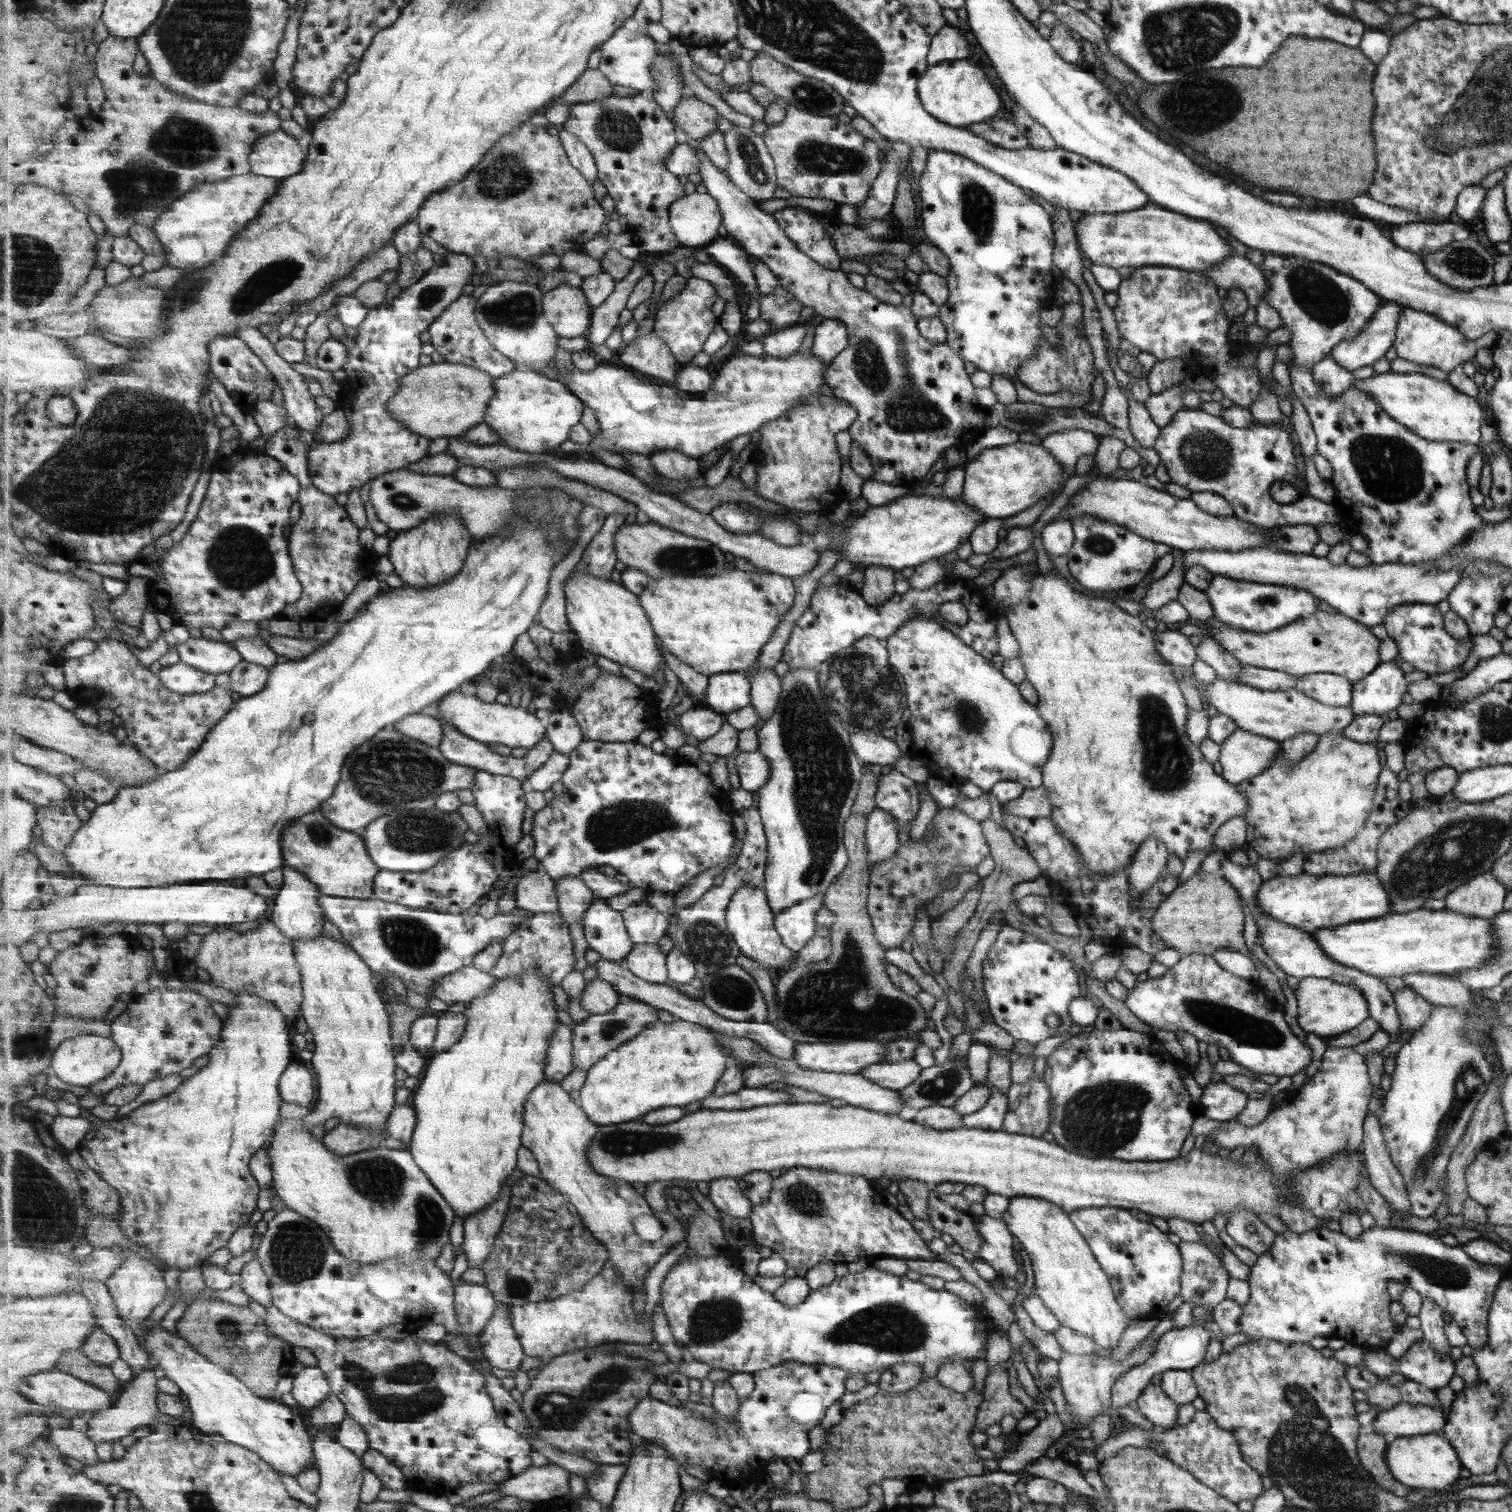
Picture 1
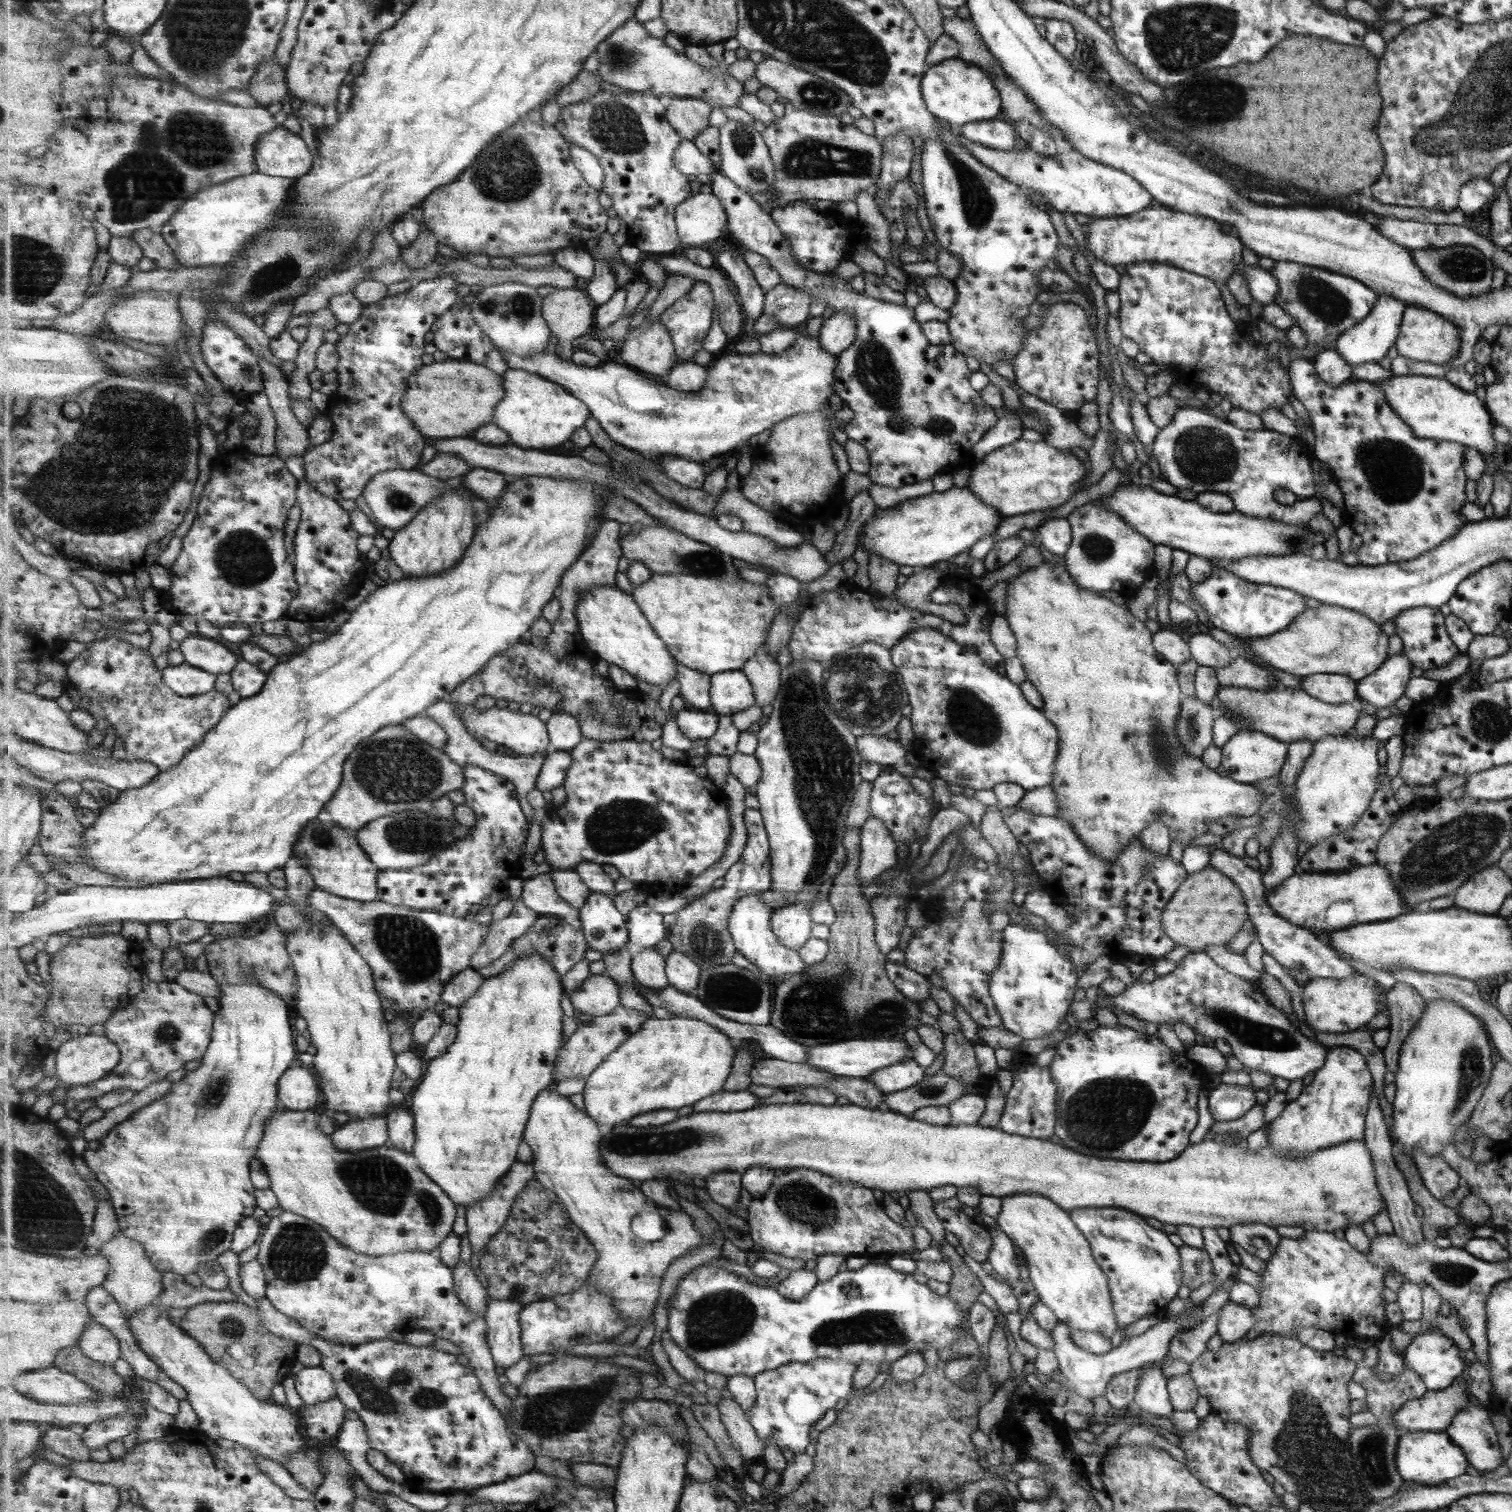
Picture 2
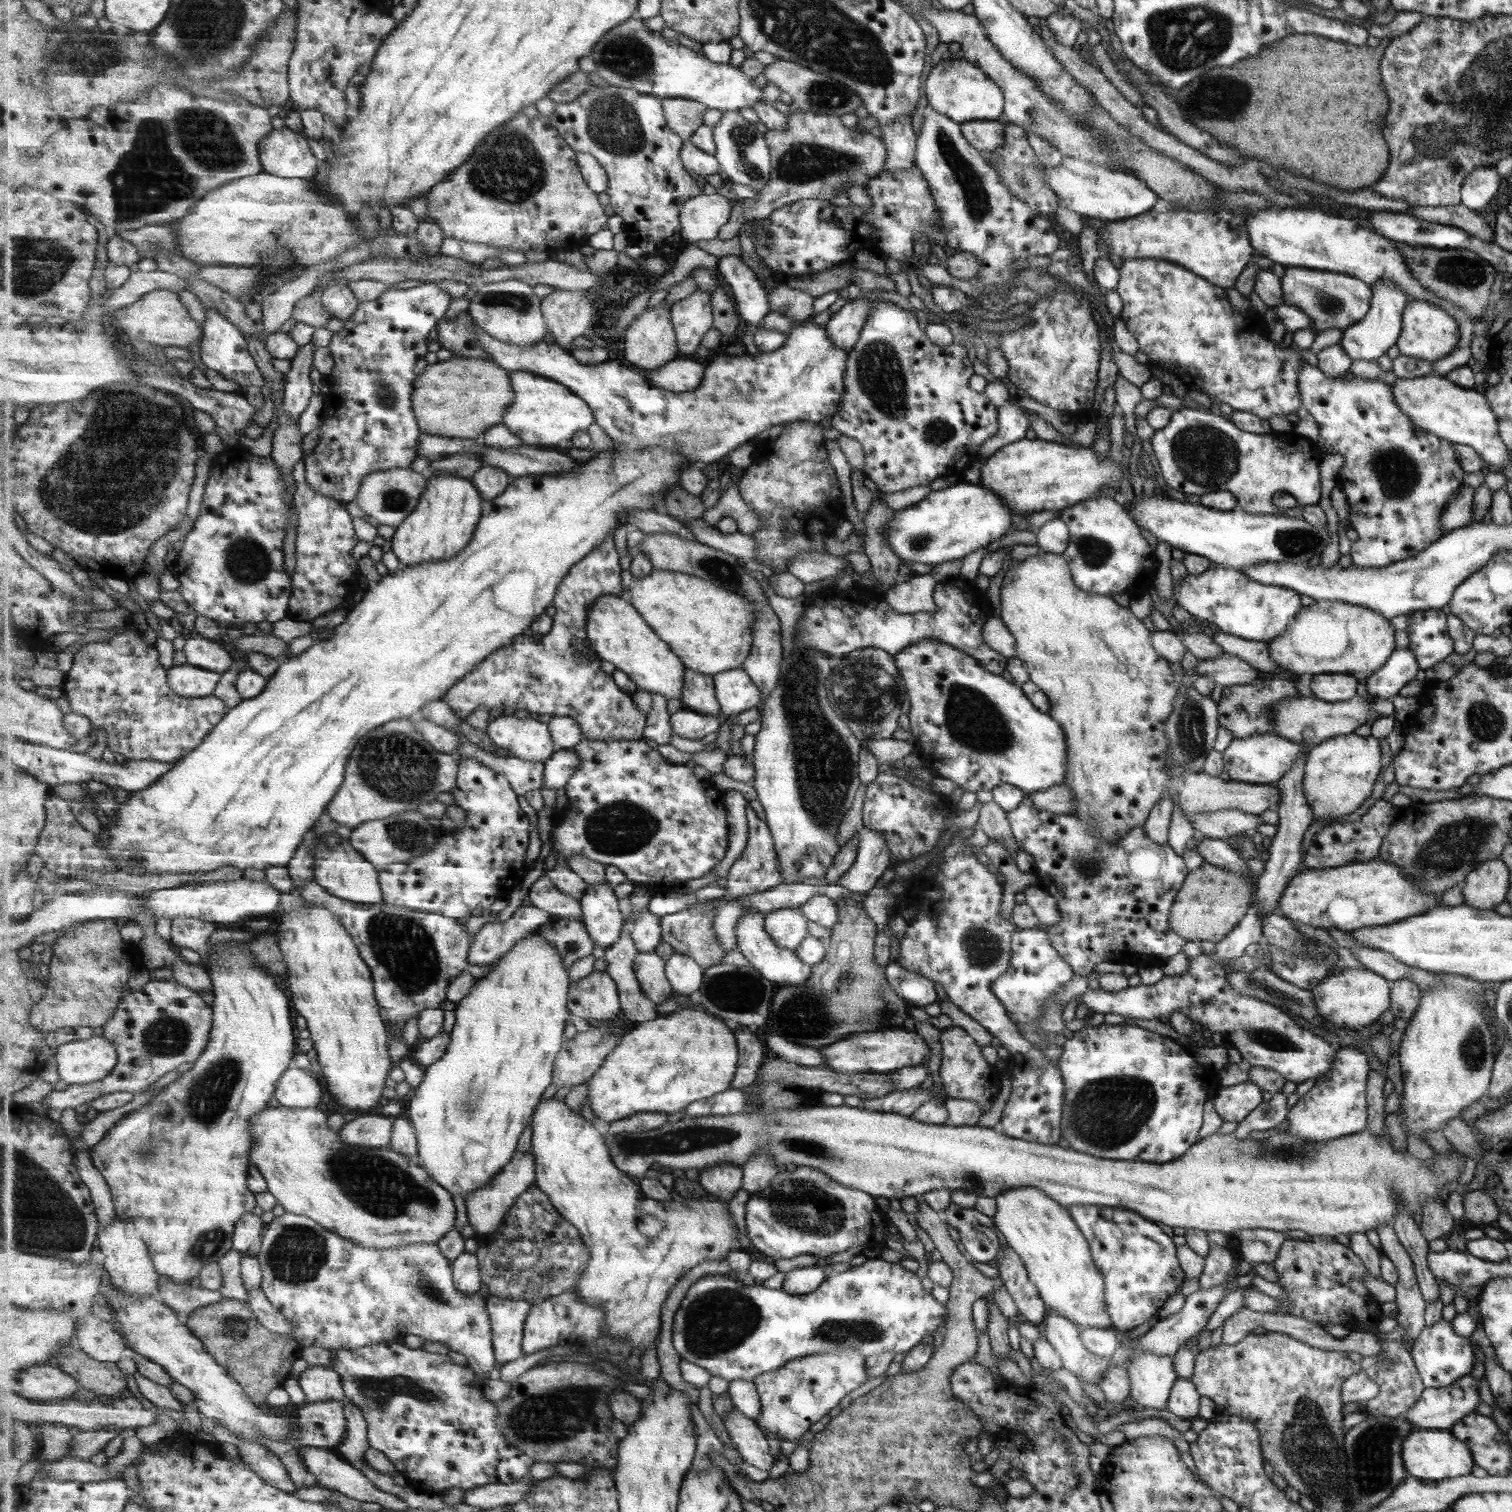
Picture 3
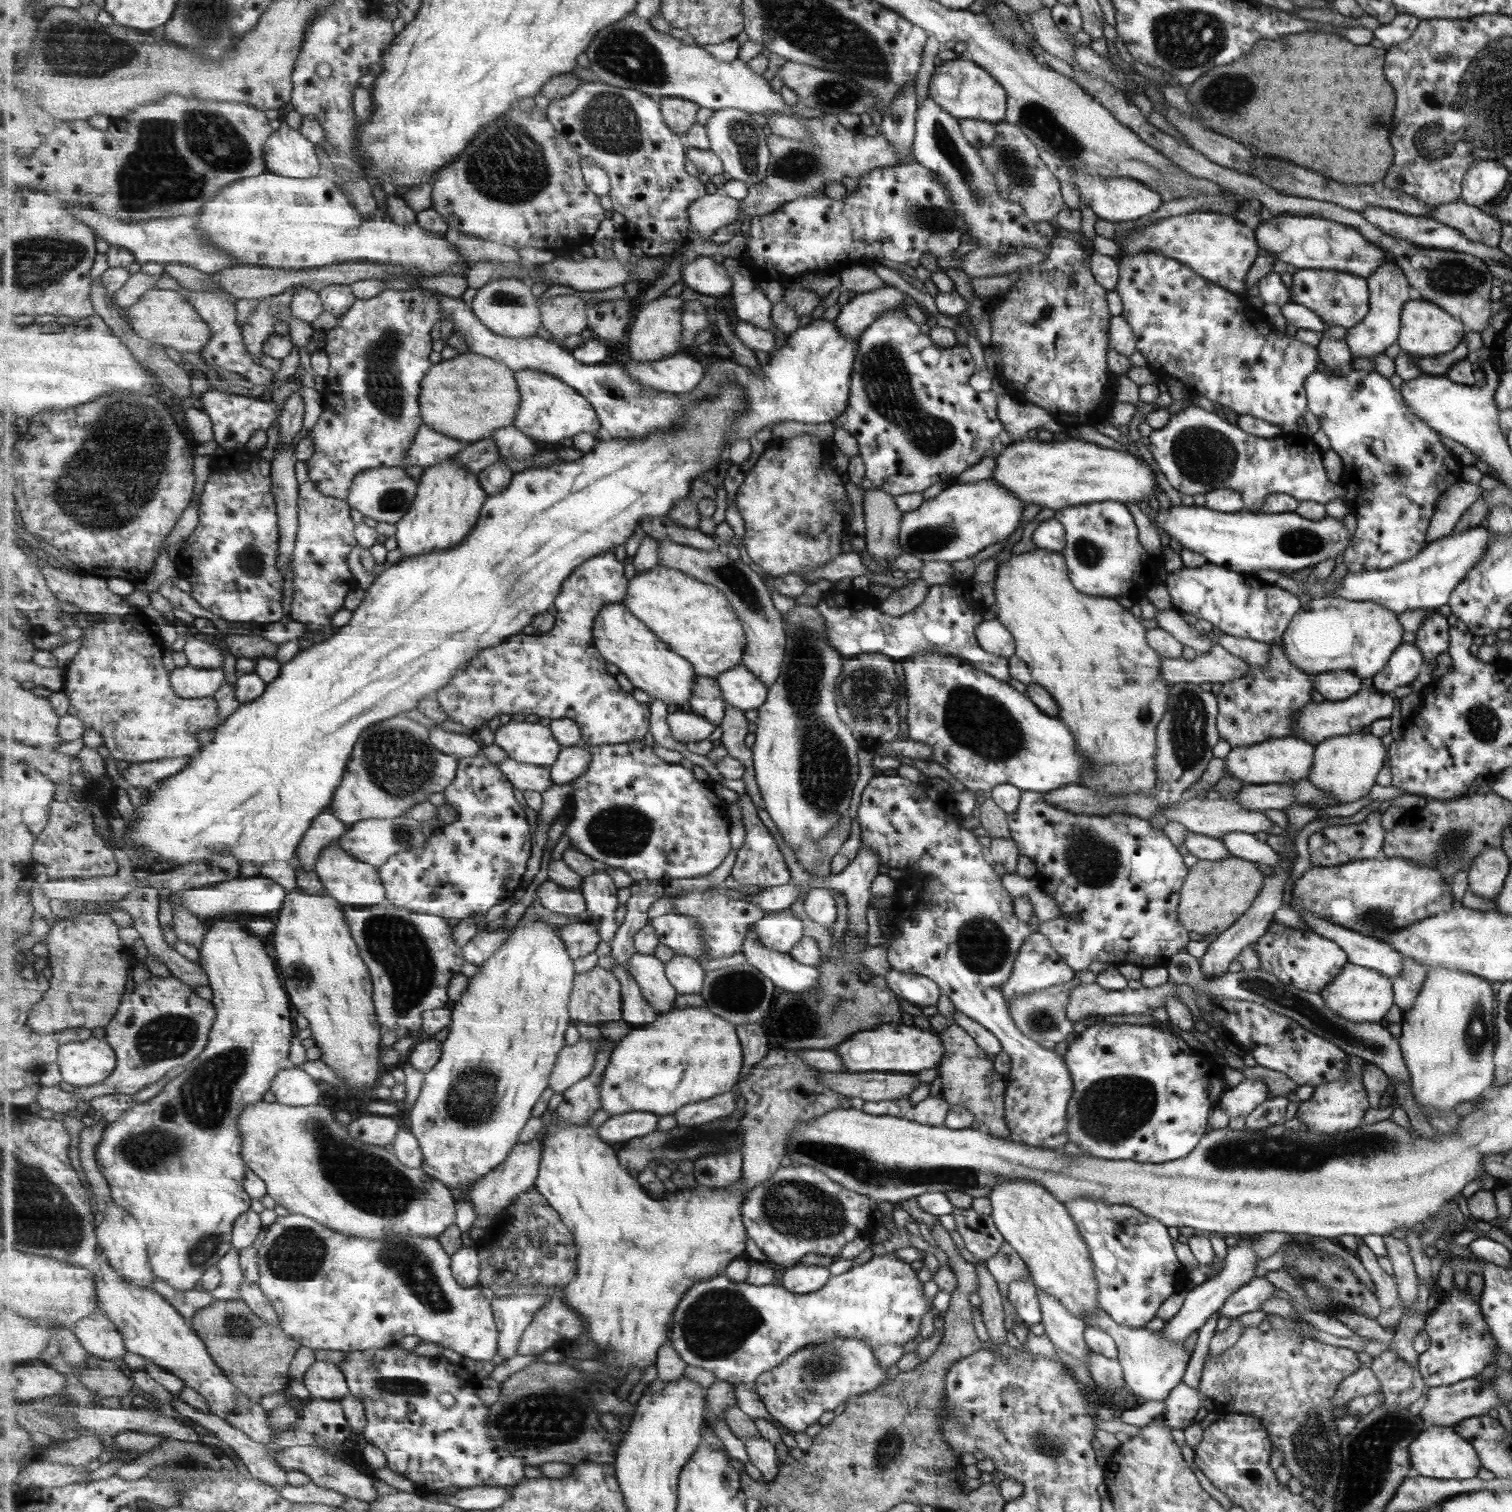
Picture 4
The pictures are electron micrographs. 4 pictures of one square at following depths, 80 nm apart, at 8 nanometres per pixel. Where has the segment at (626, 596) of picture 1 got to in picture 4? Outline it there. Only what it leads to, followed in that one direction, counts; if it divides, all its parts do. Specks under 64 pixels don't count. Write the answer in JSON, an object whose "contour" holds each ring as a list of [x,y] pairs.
{"contour":[[[624,603],[605,605],[598,612],[594,622],[594,639],[603,658],[615,664],[634,687],[667,704],[678,705],[679,709],[688,709],[690,698],[694,696],[694,676],[697,675],[694,666],[683,655],[671,650],[670,645],[663,642]]]}

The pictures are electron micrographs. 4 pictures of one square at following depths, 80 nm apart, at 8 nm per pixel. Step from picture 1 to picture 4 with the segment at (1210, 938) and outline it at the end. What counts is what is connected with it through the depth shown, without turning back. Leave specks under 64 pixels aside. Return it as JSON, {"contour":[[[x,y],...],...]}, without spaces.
{"contour":[[[1230,856],[1225,860],[1198,860],[1189,869],[1181,888],[1181,900],[1178,904],[1178,923],[1186,931],[1196,932],[1201,937],[1217,936],[1237,918],[1241,917],[1258,896],[1265,875],[1257,870],[1255,863],[1246,859]]]}

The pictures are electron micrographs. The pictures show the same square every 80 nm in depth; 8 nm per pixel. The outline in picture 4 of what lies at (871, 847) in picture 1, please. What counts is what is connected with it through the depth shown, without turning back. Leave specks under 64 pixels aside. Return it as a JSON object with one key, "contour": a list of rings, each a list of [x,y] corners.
{"contour":[[[759,808],[759,816],[761,817],[761,821],[763,821],[763,824],[771,830],[773,838],[775,838],[777,844],[779,844],[779,850],[781,850],[785,862],[787,862],[789,872],[791,872],[791,881],[795,885],[802,885],[809,888],[821,887],[824,889],[833,888],[841,890],[847,905],[847,927],[852,930],[852,933],[855,936],[865,937],[867,930],[865,914],[869,908],[871,881],[883,870],[883,864],[880,863],[879,857],[875,853],[872,853],[872,850],[869,847],[859,847],[853,860],[849,862],[840,873],[837,873],[834,876],[827,875],[821,878],[819,878],[819,876],[812,876],[802,865],[799,864],[794,852],[790,849],[789,845],[785,843],[781,833],[779,833],[779,829],[777,829],[776,825],[772,821],[772,816],[767,813],[767,810]]]}

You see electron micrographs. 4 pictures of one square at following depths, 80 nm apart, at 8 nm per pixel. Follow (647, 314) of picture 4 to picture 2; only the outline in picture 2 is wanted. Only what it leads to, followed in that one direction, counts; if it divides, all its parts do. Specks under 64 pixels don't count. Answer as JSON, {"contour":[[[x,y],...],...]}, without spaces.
{"contour":[[[661,317],[654,322],[644,320],[635,330],[628,333],[628,338],[622,348],[621,359],[630,368],[640,370],[649,376],[663,379],[671,374],[671,371],[678,365],[679,360],[673,337],[666,324],[661,323]]]}

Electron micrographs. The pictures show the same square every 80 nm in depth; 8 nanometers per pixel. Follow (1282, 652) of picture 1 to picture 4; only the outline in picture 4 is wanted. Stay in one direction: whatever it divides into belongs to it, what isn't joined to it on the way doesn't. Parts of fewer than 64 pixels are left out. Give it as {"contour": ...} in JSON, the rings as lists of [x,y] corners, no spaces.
{"contour":[[[1333,596],[1314,598],[1302,604],[1287,625],[1281,642],[1286,657],[1306,673],[1347,670],[1359,678],[1371,678],[1385,668],[1401,642],[1401,626],[1395,614],[1377,602],[1353,602]]]}

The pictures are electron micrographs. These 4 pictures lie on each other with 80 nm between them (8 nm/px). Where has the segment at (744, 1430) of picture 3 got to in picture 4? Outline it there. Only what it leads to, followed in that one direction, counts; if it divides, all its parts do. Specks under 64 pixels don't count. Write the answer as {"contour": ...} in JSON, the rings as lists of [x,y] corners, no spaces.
{"contour":[[[755,1437],[747,1442],[743,1440],[748,1458],[756,1468],[761,1472],[763,1481],[774,1481],[779,1474],[780,1462],[777,1459],[775,1445],[767,1439]]]}

